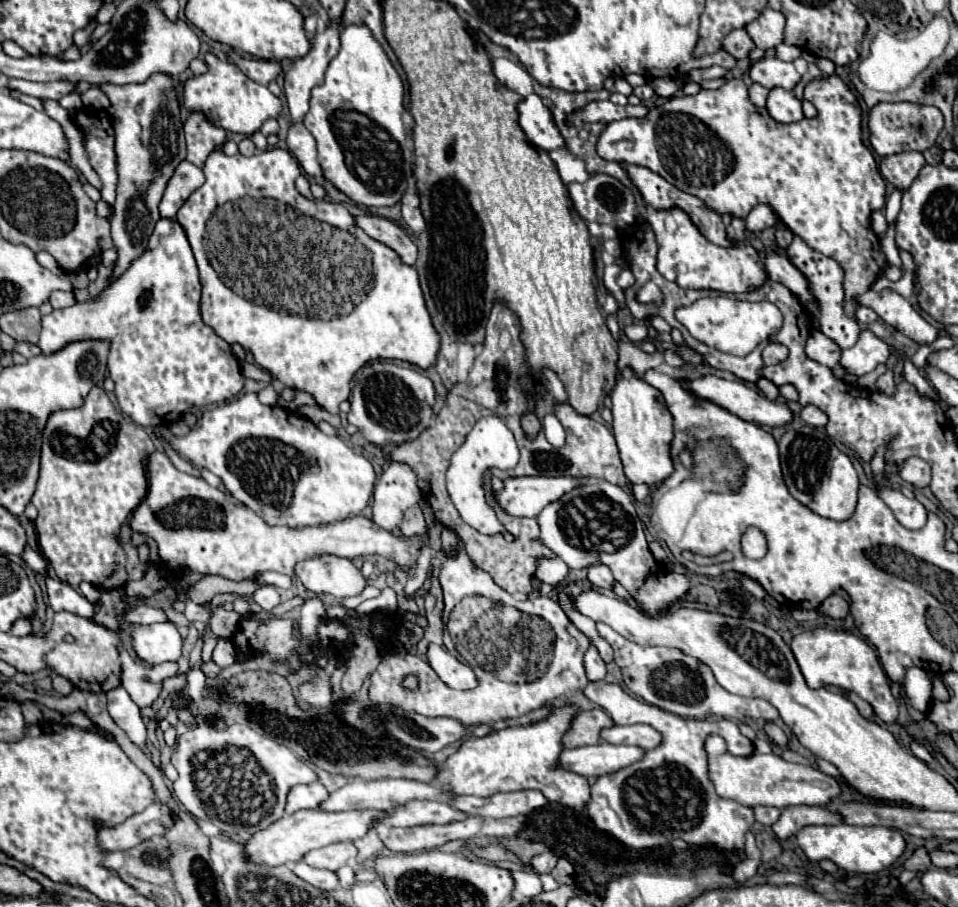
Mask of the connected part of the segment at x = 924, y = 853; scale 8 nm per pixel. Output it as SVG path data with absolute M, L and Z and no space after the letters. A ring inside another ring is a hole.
M919 847L915 849L915 853L911 855L911 859L905 861L905 869L909 871L927 871L931 867L931 857L929 857L929 849Z

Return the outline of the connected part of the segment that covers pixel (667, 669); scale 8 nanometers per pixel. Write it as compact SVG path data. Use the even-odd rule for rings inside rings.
M597 623L597 631L613 647L615 663L621 667L625 687L651 705L657 705L675 715L693 717L693 719L705 719L709 715L735 719L735 721L745 721L747 717L751 717L751 719L765 719L765 721L775 723L779 719L779 711L773 705L769 705L763 699L749 699L749 697L741 697L741 695L733 695L725 691L715 681L711 669L705 663L701 663L695 657L685 655L679 649L643 647L643 645L631 643L629 639L621 637L617 631L613 631L605 623Z

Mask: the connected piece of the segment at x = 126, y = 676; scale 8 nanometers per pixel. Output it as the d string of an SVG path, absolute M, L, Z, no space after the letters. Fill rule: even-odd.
M119 651L121 655L121 663L123 663L123 675L121 675L121 685L127 689L127 693L131 695L131 699L143 709L143 707L151 707L159 693L161 693L161 683L167 677L177 675L179 665L175 661L171 663L161 663L155 667L143 667L137 665L127 651Z

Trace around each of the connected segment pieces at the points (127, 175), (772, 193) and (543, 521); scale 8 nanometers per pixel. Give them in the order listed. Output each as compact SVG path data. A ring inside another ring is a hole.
M153 73L147 81L139 85L99 85L99 89L109 97L111 109L109 117L115 129L115 157L117 157L117 201L113 205L113 221L111 221L111 239L113 247L117 249L117 263L109 277L111 281L117 281L135 261L135 257L141 257L147 249L147 241L153 233L153 227L159 219L159 201L163 197L163 191L175 171L175 167L185 159L185 135L183 135L183 121L181 121L181 105L179 105L179 93L177 93L177 79L173 79L167 73Z
M831 75L829 79L815 79L811 81L807 87L805 87L805 99L811 99L811 103L817 107L819 115L815 119L803 119L803 121L797 121L797 123L791 123L791 125L783 125L783 123L777 123L775 119L771 119L771 115L767 113L765 107L755 107L751 101L749 101L749 95L747 95L747 85L741 81L741 79L727 79L725 85L721 89L715 89L715 91L699 91L697 95L683 95L683 97L671 97L663 107L653 107L645 117L641 119L621 119L621 121L613 121L609 123L599 141L597 141L597 153L599 157L603 157L605 161L615 161L615 163L631 163L631 165L639 165L639 167L647 167L651 169L653 173L661 175L665 181L669 181L671 185L675 185L677 189L689 193L689 195L695 195L699 197L701 201L705 201L707 207L715 209L717 213L733 213L733 217L745 217L755 205L759 203L767 203L773 207L773 211L777 213L777 217L799 237L803 237L809 247L813 247L815 251L823 253L823 255L829 255L833 257L835 261L841 263L843 271L845 271L845 281L843 281L843 287L845 287L845 313L849 317L853 317L855 309L857 309L857 303L853 301L855 295L867 291L873 283L873 279L885 269L887 261L881 253L881 247L879 247L879 239L875 235L875 231L871 229L871 213L881 209L885 205L885 181L877 169L877 163L871 155L871 151L863 145L863 139L861 139L861 109L859 109L859 103L857 103L857 97L853 95L853 91L837 77L837 75Z
M603 479L589 481L547 505L537 517L537 523L541 527L541 541L571 569L583 569L595 563L607 565L615 581L619 581L649 615L659 615L681 601L691 589L691 579L687 575L667 571L655 561L645 539L645 527L635 513L633 499L619 485Z

